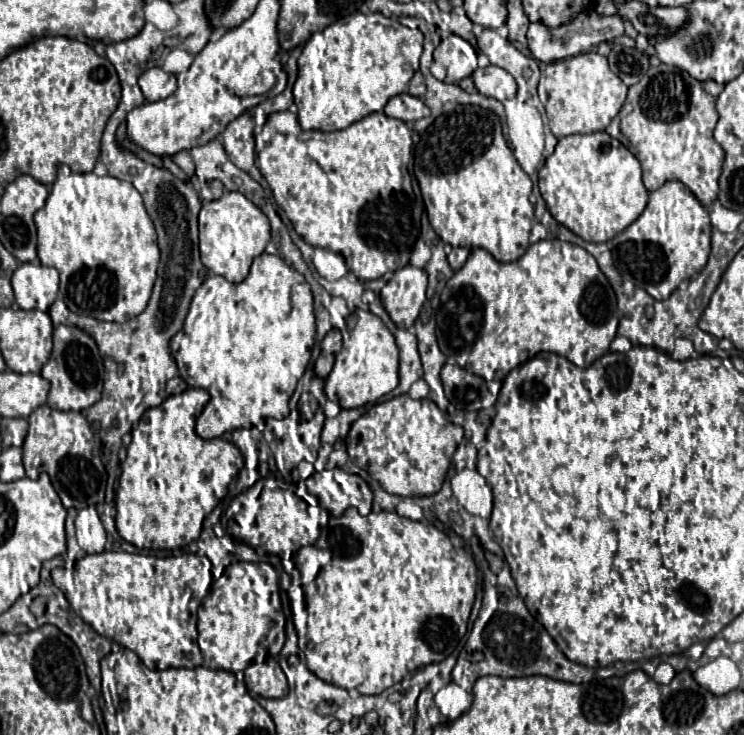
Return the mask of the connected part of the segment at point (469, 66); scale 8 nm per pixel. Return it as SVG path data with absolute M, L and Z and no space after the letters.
M458 35L442 39L434 49L434 61L430 73L444 83L460 83L464 77L470 77L478 67L476 49Z

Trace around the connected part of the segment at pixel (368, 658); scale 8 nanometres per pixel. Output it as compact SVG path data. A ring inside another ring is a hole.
M348 507L344 515L330 517L318 543L302 547L294 561L287 594L298 646L305 654L308 669L326 683L348 691L354 689L360 695L382 693L418 667L450 657L466 635L478 569L472 555L454 549L448 535L434 525L400 517L394 511L362 517L354 507ZM376 549L380 551L378 557L374 557Z

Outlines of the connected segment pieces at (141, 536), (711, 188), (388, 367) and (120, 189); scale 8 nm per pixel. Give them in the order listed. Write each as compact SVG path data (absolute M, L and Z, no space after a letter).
M186 389L180 395L168 397L162 405L146 411L132 431L132 443L122 463L122 475L116 489L116 529L122 539L146 550L176 550L196 541L202 531L204 517L226 495L230 481L244 467L242 453L230 441L222 437L200 439L194 431L196 415L204 409L210 395L204 389Z
M660 63L628 89L628 97L606 133L616 137L642 165L642 179L648 191L666 181L682 181L696 199L710 207L718 197L718 177L722 173L724 149L714 141L712 131L718 121L714 97L702 89L702 83L686 71Z
M354 311L348 329L342 331L344 343L336 355L334 369L324 379L324 393L330 401L338 401L342 409L356 409L366 403L376 403L386 393L394 391L398 377L398 347L394 335L386 329L380 317L370 311Z
M60 165L58 179L52 185L52 191L50 191L50 195L46 199L46 205L40 211L36 211L34 221L36 221L36 227L38 227L38 257L40 257L42 265L58 269L58 273L60 273L60 295L62 295L66 307L72 313L88 315L88 317L94 317L98 321L124 323L124 321L140 315L146 309L146 303L148 303L148 299L152 295L152 287L154 287L154 281L156 281L156 269L158 269L158 263L160 263L160 249L158 249L158 243L156 243L154 223L148 217L148 213L144 209L144 203L142 203L142 197L140 197L140 193L136 191L136 187L132 183L120 181L116 177L110 177L110 175L98 177L94 173L72 173L66 165Z

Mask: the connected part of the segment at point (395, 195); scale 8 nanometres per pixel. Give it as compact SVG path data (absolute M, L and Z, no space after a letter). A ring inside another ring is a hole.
M290 111L272 113L255 136L255 164L268 181L276 205L292 221L294 231L312 247L330 249L346 259L348 271L360 281L372 281L388 271L408 265L414 243L420 235L420 217L414 221L416 199L412 189L404 189L402 159L412 149L410 129L404 121L384 113L372 113L342 131L302 131Z

